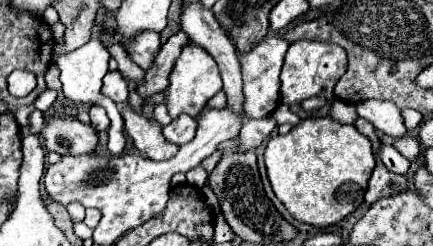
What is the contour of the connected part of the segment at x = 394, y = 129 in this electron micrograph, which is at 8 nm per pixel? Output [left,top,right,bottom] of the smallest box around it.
[356,100,406,138]

